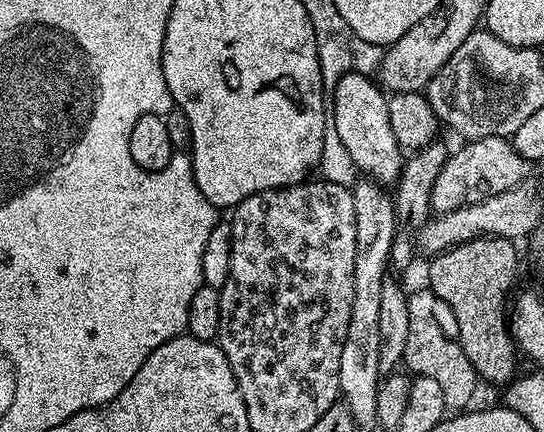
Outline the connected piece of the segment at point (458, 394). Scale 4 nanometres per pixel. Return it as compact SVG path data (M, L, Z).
M422 288L416 294L412 293L407 300L409 310L409 337L405 343L405 356L402 365L412 375L434 380L441 387L445 396L448 411L463 412L472 405L475 398L475 382L477 375L473 364L469 364L469 356L465 356L458 341L450 333L443 331L439 318L435 315L437 299L430 289Z

